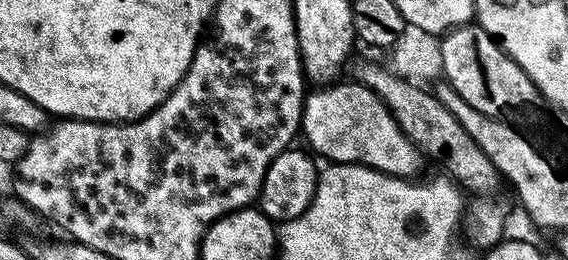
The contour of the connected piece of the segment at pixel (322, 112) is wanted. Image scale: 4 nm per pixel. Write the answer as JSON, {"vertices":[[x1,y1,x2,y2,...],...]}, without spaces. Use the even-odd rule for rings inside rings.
{"vertices":[[338,84,307,92,302,102,301,140,306,140,305,144,319,158,327,157,325,160,330,163,367,165,393,177,417,178,424,164,423,155,400,131,385,103,367,85]]}

